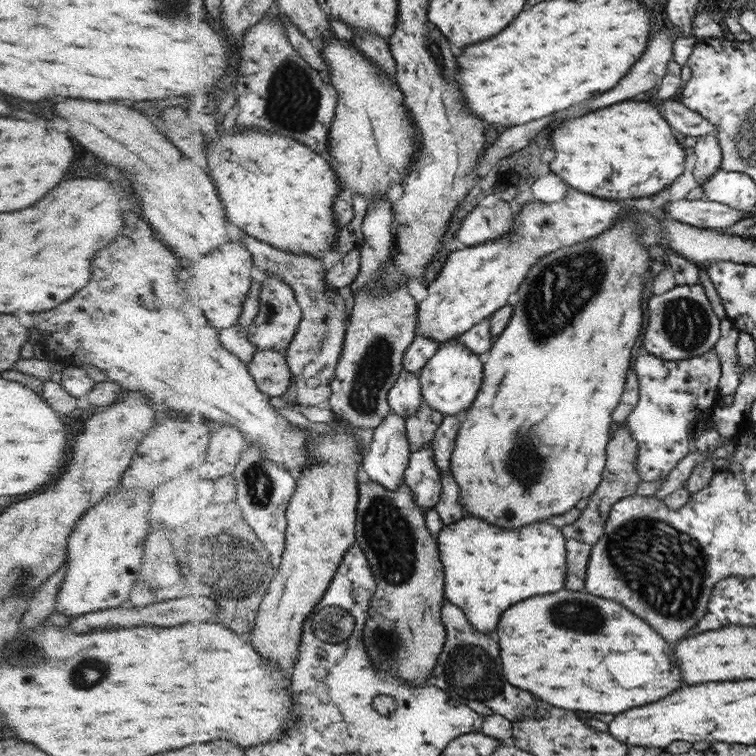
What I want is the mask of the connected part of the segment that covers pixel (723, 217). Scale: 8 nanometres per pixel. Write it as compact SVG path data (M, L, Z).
M680 199L664 203L664 212L674 220L701 230L726 230L741 219L748 218L746 210L734 210L719 202L704 199Z

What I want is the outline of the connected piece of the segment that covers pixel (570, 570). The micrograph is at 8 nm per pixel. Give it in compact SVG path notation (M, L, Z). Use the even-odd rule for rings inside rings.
M565 538L566 545L566 582L568 590L585 588L587 564L592 545L574 538Z

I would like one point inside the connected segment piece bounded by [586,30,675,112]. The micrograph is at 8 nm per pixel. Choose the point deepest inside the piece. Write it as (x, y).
(649, 72)

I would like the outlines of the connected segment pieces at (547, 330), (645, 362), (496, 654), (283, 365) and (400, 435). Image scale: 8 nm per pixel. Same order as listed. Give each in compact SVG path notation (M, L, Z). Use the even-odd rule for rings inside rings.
M632 214L630 218L626 216L626 218L622 218L620 222L616 222L616 228L612 228L612 232L607 231L608 234L596 236L596 238L585 241L583 244L586 246L596 246L596 248L576 248L576 245L560 248L555 250L555 253L548 254L547 257L544 257L538 261L538 265L536 265L531 272L528 273L526 280L524 280L523 284L520 285L520 289L517 291L520 300L516 302L514 306L514 312L512 313L512 317L510 317L510 322L506 325L506 328L497 336L493 342L492 348L490 349L490 354L488 354L488 360L483 364L483 386L479 390L478 396L475 398L474 404L471 405L470 409L466 410L466 414L463 416L463 422L460 423L460 429L458 429L458 437L456 437L456 447L454 447L454 451L452 451L452 457L450 457L450 472L455 476L455 480L459 483L461 492L461 501L463 510L467 512L466 516L474 516L474 518L486 518L484 522L492 522L492 526L500 526L500 528L506 528L506 530L516 530L516 528L522 528L522 526L526 524L532 524L532 522L545 521L549 516L556 516L558 514L564 514L570 510L575 509L575 507L581 506L584 502L586 502L589 496L595 492L598 488L600 481L603 480L603 472L604 472L604 462L607 462L607 448L606 444L608 444L608 440L610 440L610 426L612 426L612 412L615 412L615 409L618 408L620 404L620 396L623 396L626 388L626 374L628 374L628 368L630 368L630 354L632 354L632 348L634 348L634 344L636 344L636 338L638 338L638 334L640 334L640 330L642 330L642 322L644 322L644 312L642 312L642 284L644 284L644 280L642 280L642 274L648 270L648 252L646 252L646 248L642 246L638 246L638 240L640 240L640 236L638 236L638 232L634 232L634 226L636 223L640 224L640 222L636 222L634 220L636 218L636 214Z
M712 348L700 356L672 361L658 355L644 354L636 358L633 372L639 375L639 398L626 426L638 442L636 472L644 482L666 478L672 469L687 456L690 436L698 424L698 416L710 412L718 396L720 360Z
M444 600L443 604L443 622L446 624L447 640L440 653L439 665L433 677L428 678L428 684L447 691L453 699L471 707L484 718L499 715L515 723L528 714L534 714L537 706L534 706L532 694L506 682L498 644L486 634L480 634L482 631L470 622L463 610L448 600Z
M258 349L249 367L259 387L271 397L284 396L294 385L294 374L284 352Z
M392 412L382 425L374 430L373 441L368 445L365 464L363 469L367 472L371 480L380 482L388 490L398 490L407 477L407 470L412 462L412 442L408 436L408 419L396 412Z

